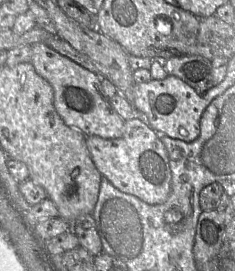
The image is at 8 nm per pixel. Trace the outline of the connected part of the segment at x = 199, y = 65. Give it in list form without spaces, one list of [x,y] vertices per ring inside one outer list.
[[[199,55],[175,56],[163,62],[168,75],[175,76],[204,94],[214,87],[212,63]]]

